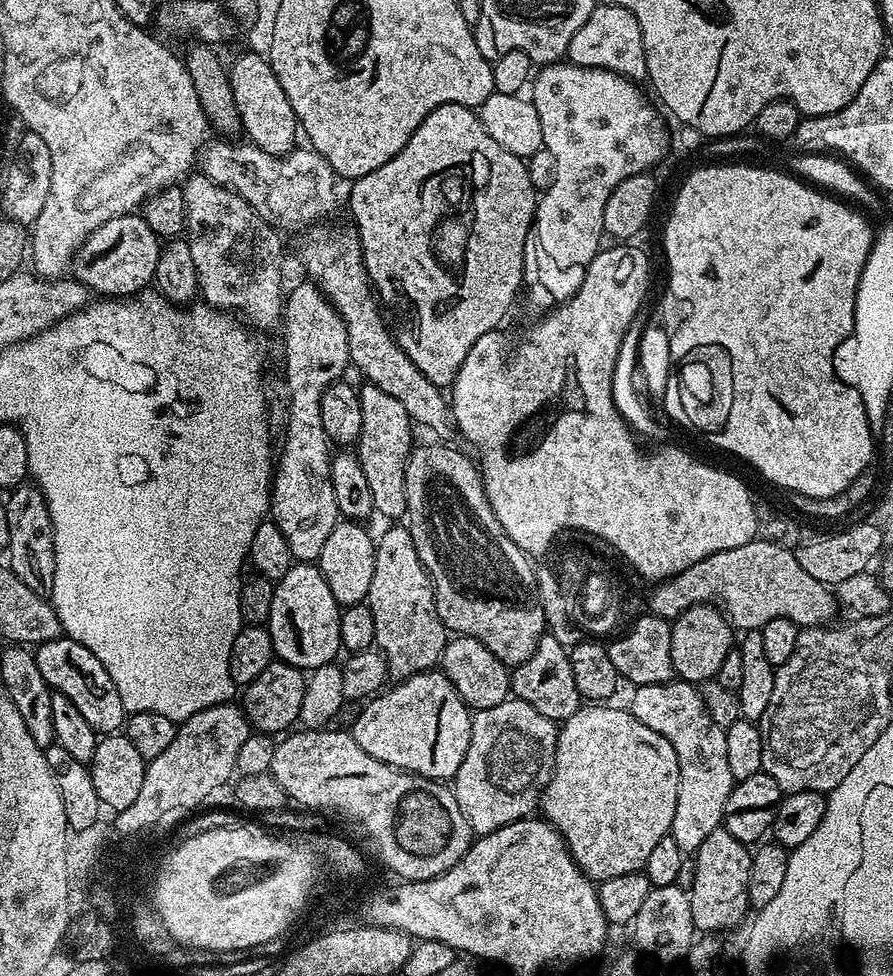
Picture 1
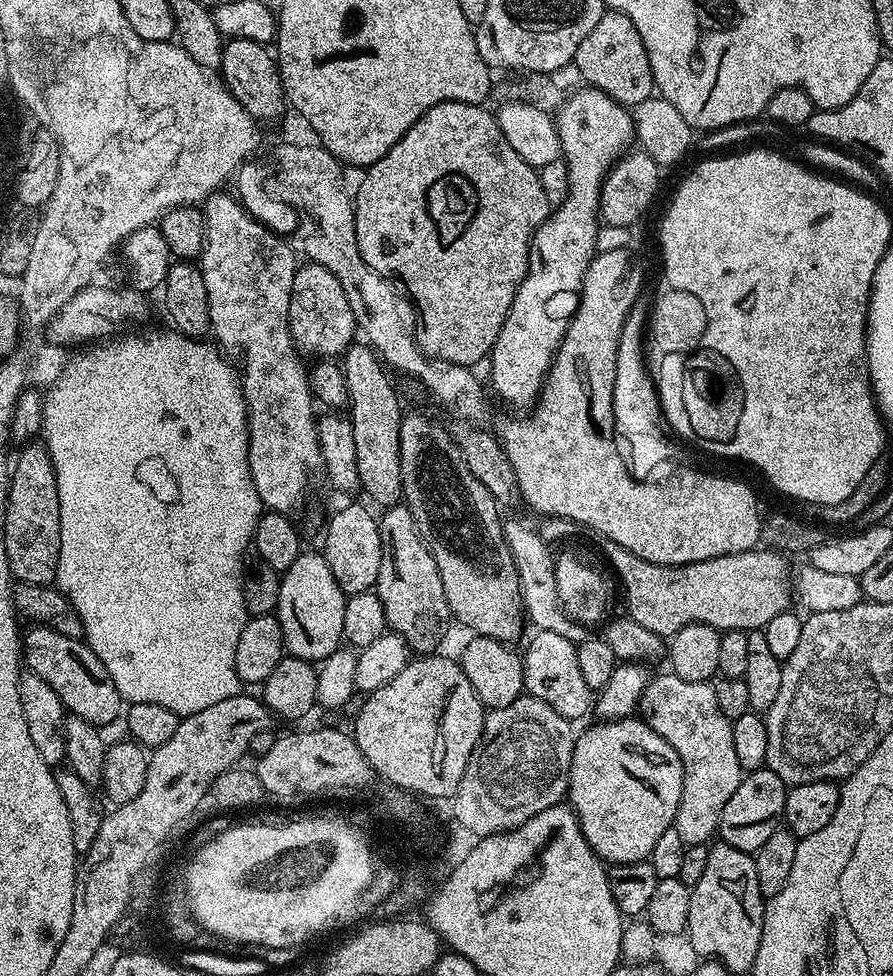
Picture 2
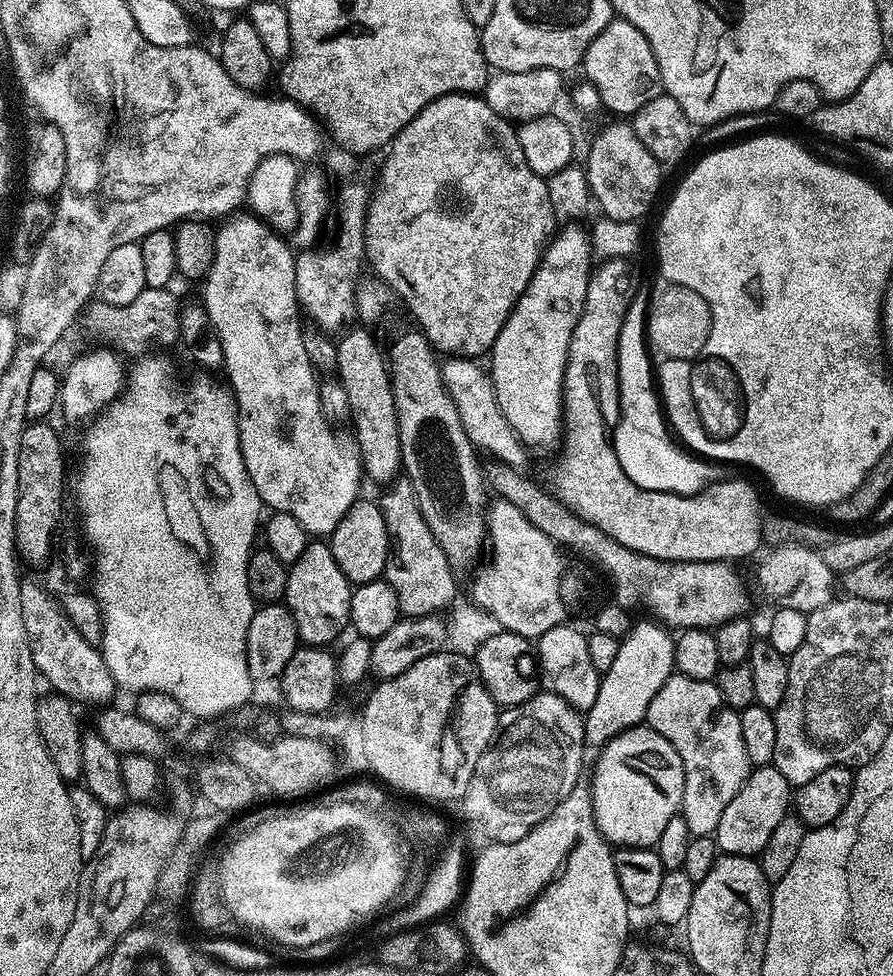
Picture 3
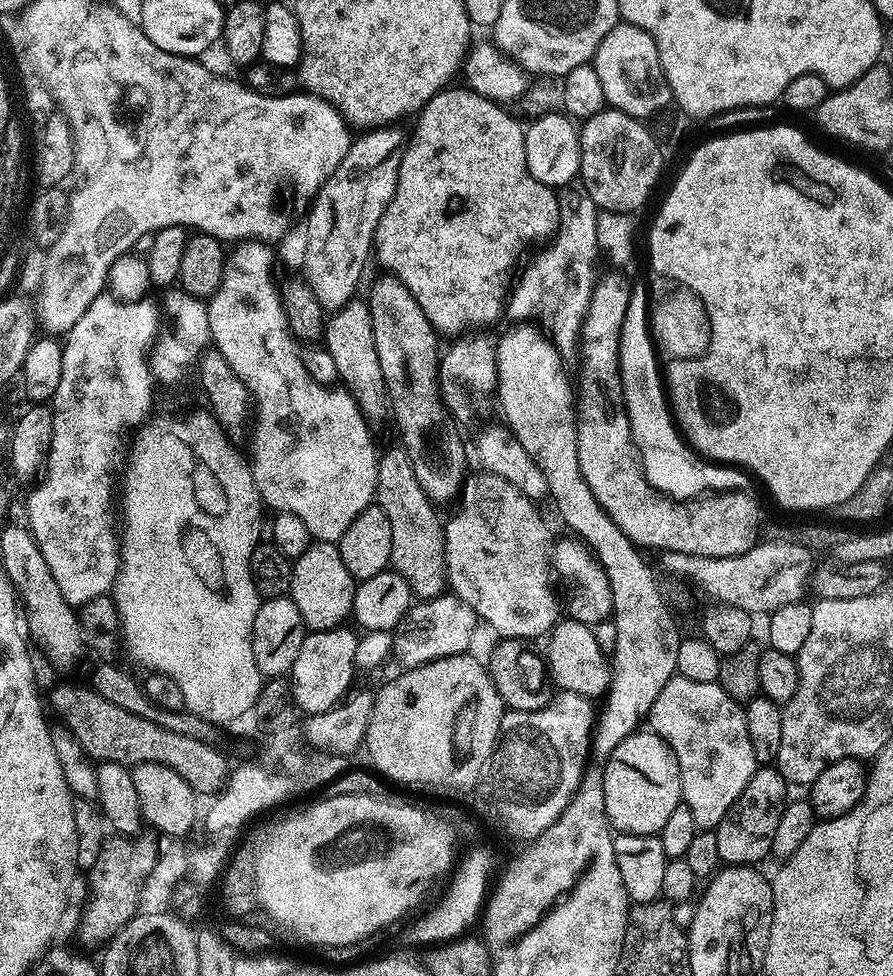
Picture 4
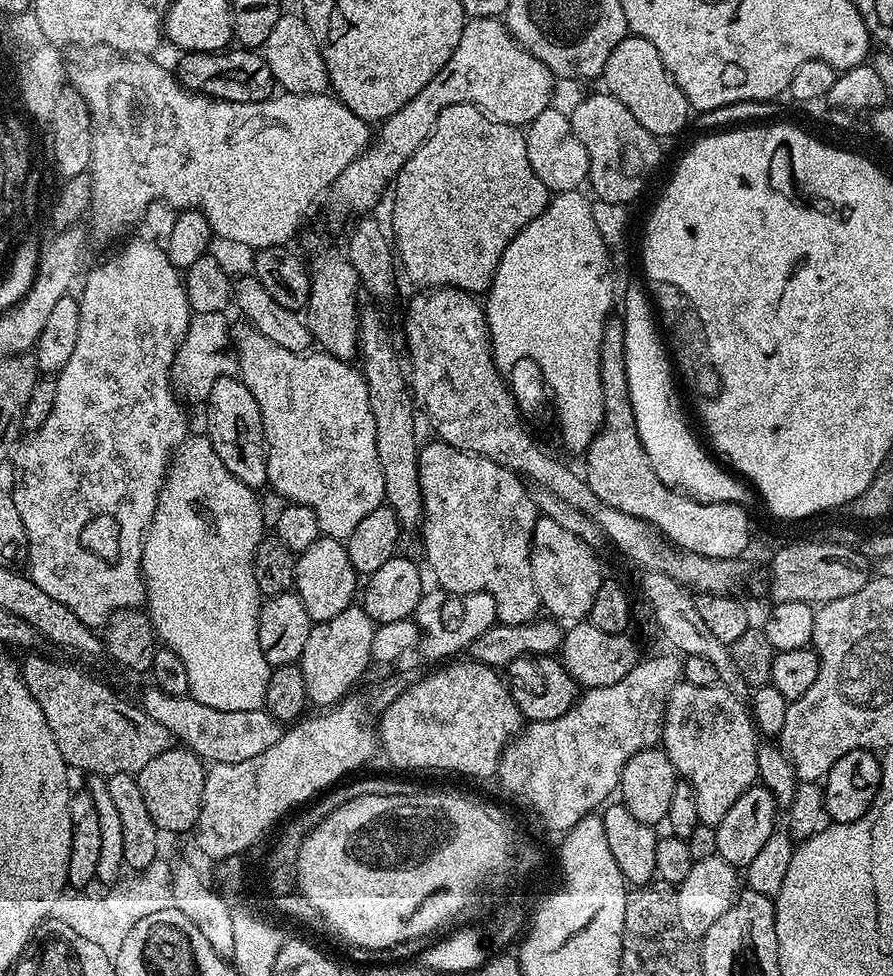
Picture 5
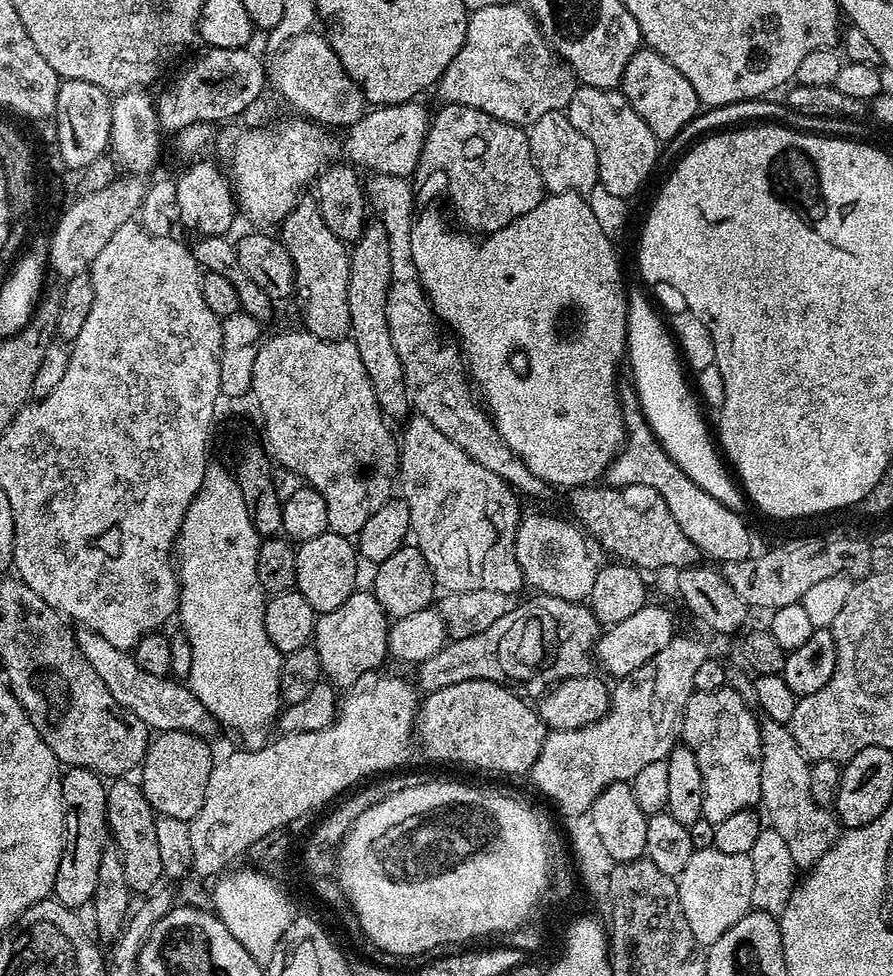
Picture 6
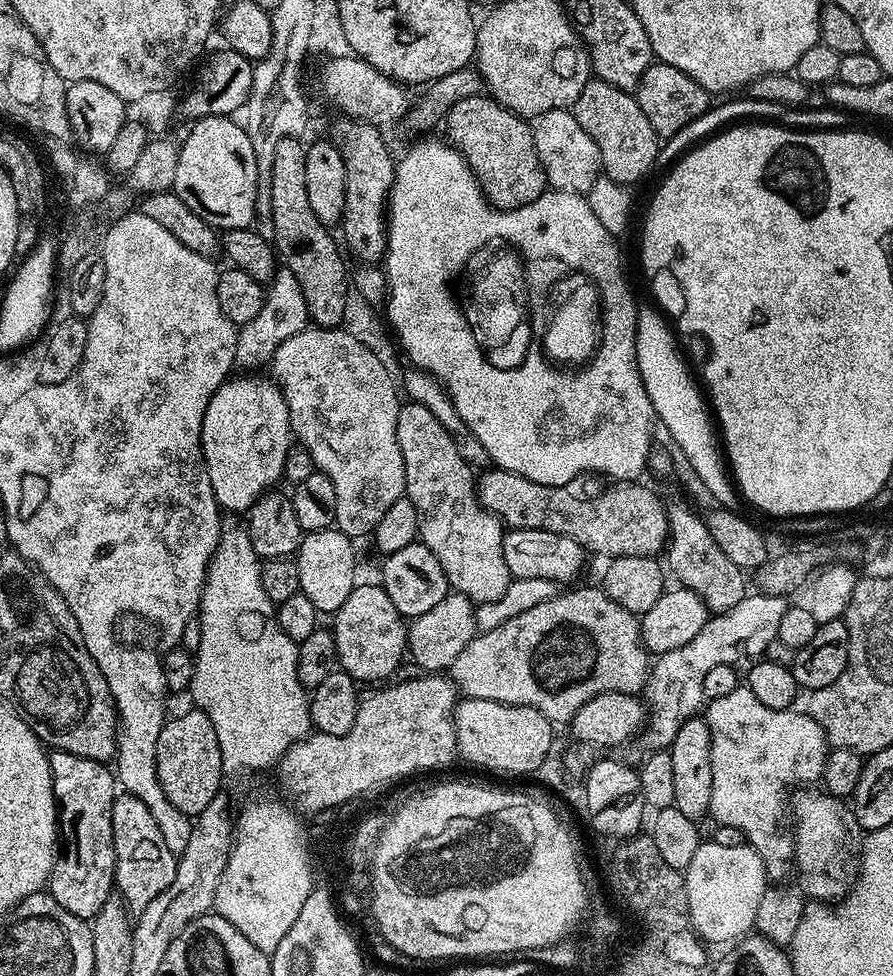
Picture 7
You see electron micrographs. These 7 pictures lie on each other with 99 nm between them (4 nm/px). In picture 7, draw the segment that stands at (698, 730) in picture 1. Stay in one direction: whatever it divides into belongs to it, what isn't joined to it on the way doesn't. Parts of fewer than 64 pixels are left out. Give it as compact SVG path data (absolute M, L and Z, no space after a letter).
M746 686L736 688L731 694L707 701L706 719L710 730L710 774L714 774L714 786L710 786L709 813L719 825L734 826L742 830L745 841L764 859L767 875L780 880L794 864L793 833L790 831L790 812L784 809L784 795L792 783L804 784L807 780L819 781L824 775L824 763L830 751L828 737L822 726L814 722L807 711L796 712L792 708L770 710L762 706L758 698Z

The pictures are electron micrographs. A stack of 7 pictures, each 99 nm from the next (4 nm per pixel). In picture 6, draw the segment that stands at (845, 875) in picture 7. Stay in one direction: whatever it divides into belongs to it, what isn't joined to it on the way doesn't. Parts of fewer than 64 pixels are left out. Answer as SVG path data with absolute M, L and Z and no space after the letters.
M768 717L760 720L759 726L760 745L762 746L762 769L759 775L760 806L764 808L765 819L772 827L779 832L782 839L787 843L789 851L794 859L797 869L807 870L816 864L818 858L822 856L841 835L839 820L835 813L821 804L814 802L810 794L810 768L811 763L804 753L797 746L796 740L792 736L791 729L787 725L774 722Z

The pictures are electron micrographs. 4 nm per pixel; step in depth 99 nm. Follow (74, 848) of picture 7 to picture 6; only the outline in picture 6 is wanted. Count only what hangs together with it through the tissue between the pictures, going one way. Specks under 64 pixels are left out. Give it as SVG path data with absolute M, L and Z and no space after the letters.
M68 768L60 777L64 803L64 849L56 875L55 899L73 910L91 905L94 886L98 886L98 866L102 866L102 850L110 842L106 814L105 781L85 768Z

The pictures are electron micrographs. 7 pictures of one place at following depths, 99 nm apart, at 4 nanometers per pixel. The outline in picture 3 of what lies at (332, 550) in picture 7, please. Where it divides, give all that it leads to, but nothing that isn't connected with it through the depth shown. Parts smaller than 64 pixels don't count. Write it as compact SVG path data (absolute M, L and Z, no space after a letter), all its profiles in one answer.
M320 538L313 539L306 550L302 550L302 558L298 558L288 568L283 599L305 645L328 646L331 640L343 634L344 628L346 632L350 624L352 590L353 585L348 583L346 574L342 574L342 570L338 570L338 562L334 562L331 543Z

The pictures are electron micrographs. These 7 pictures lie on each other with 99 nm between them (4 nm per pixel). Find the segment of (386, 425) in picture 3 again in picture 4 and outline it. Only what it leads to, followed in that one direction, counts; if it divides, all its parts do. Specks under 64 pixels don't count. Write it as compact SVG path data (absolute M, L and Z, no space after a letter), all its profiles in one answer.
M363 299L347 300L325 319L322 343L330 350L334 366L338 370L338 380L358 402L362 414L369 418L386 412L386 393L382 378L382 362L378 362L378 350L374 346L374 330L370 322L370 310Z

